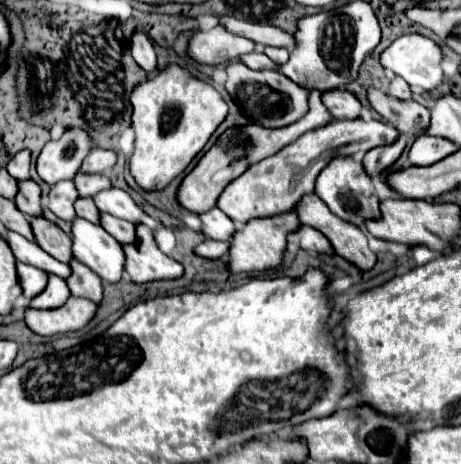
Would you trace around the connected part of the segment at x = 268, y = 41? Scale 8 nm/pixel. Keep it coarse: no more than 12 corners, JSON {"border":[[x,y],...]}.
{"border":[[219,18],[233,34],[293,50],[293,34],[269,24]]}

